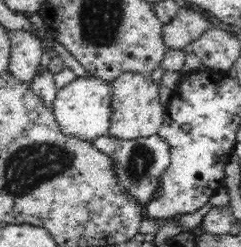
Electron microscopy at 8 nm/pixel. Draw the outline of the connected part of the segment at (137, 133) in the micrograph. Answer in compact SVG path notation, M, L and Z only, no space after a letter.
M135 72L123 73L111 82L111 126L108 135L121 140L135 140L139 137L154 136L159 133L166 114L166 107L160 99L161 90L176 90L181 81L181 72L163 72L145 77Z

